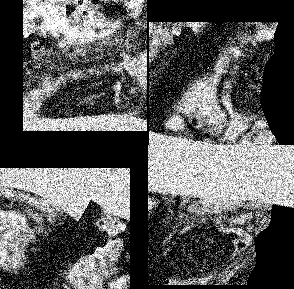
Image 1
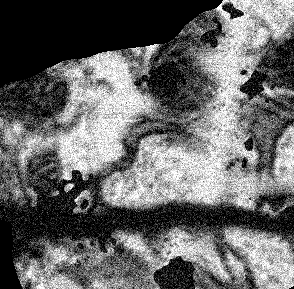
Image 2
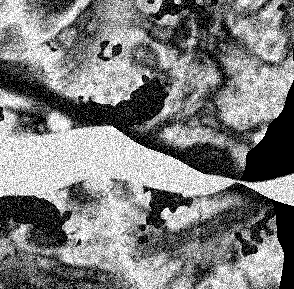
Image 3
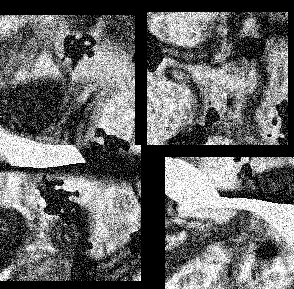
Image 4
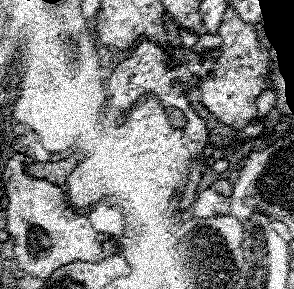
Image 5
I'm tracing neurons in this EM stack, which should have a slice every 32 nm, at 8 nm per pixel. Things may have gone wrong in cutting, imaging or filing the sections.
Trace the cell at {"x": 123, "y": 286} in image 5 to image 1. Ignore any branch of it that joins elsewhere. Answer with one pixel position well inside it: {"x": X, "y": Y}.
{"x": 255, "y": 140}

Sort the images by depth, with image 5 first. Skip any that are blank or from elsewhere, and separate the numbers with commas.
5, 3, 2, 4, 1

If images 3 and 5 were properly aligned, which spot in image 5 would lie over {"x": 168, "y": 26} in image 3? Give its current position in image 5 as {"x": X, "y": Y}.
{"x": 202, "y": 93}

